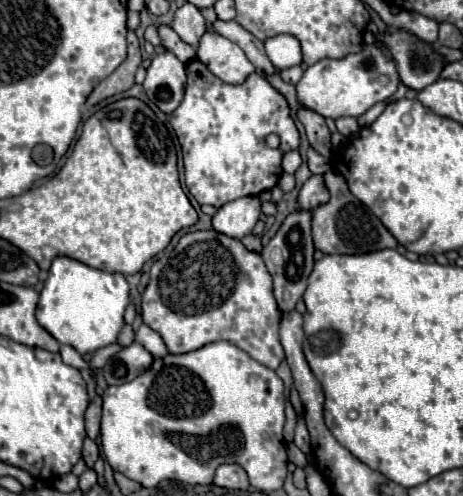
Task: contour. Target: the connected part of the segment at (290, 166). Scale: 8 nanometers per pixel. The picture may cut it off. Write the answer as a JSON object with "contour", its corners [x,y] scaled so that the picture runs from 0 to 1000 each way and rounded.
{"contour":[[[644,302],[622,306],[613,315],[613,323],[609,323],[609,339],[613,339],[618,351],[635,351],[648,339],[648,331],[652,331],[652,319],[648,319],[648,306]]]}

